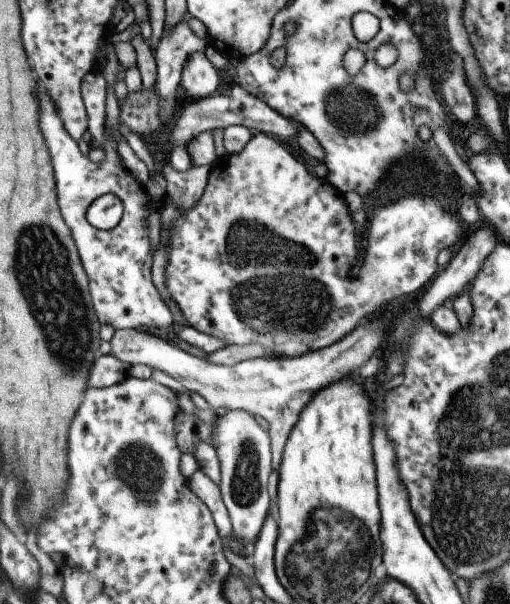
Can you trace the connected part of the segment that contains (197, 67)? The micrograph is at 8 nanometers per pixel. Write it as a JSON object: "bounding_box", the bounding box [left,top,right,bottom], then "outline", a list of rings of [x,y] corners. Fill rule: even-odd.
{"bounding_box":[181,51,220,100],"outline":[[[196,51],[187,58],[181,85],[193,100],[212,96],[220,88],[220,72],[208,60],[204,51]]]}

